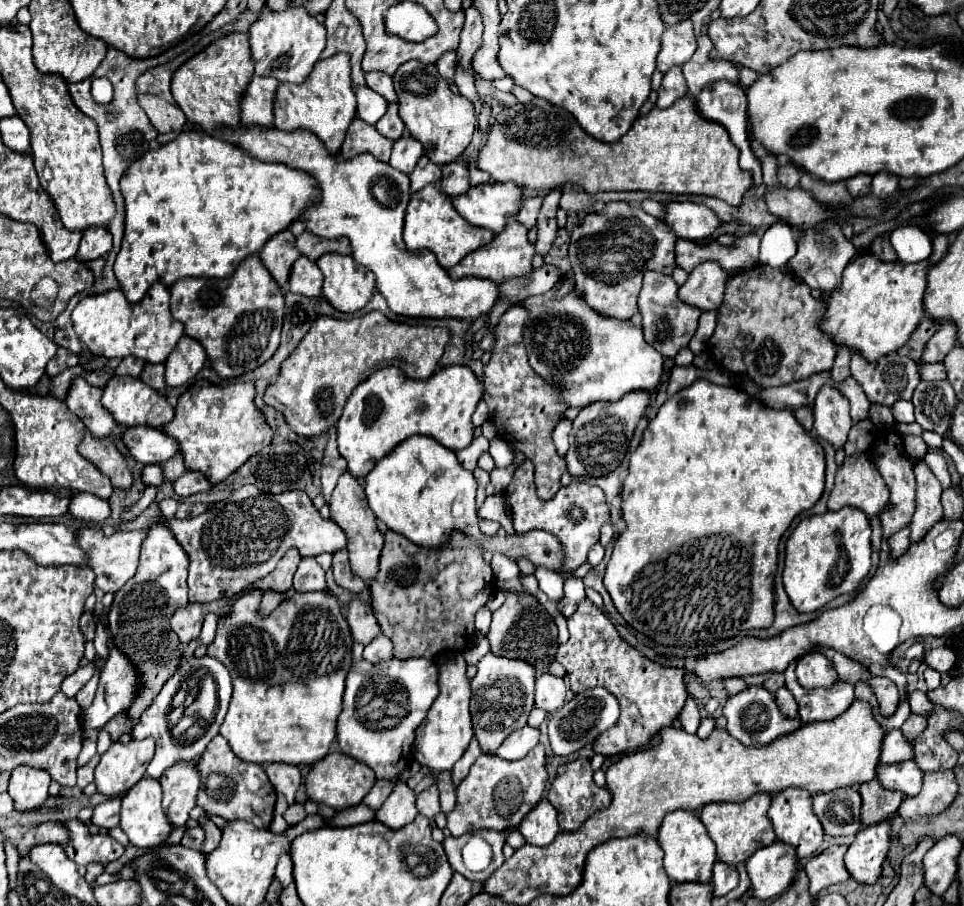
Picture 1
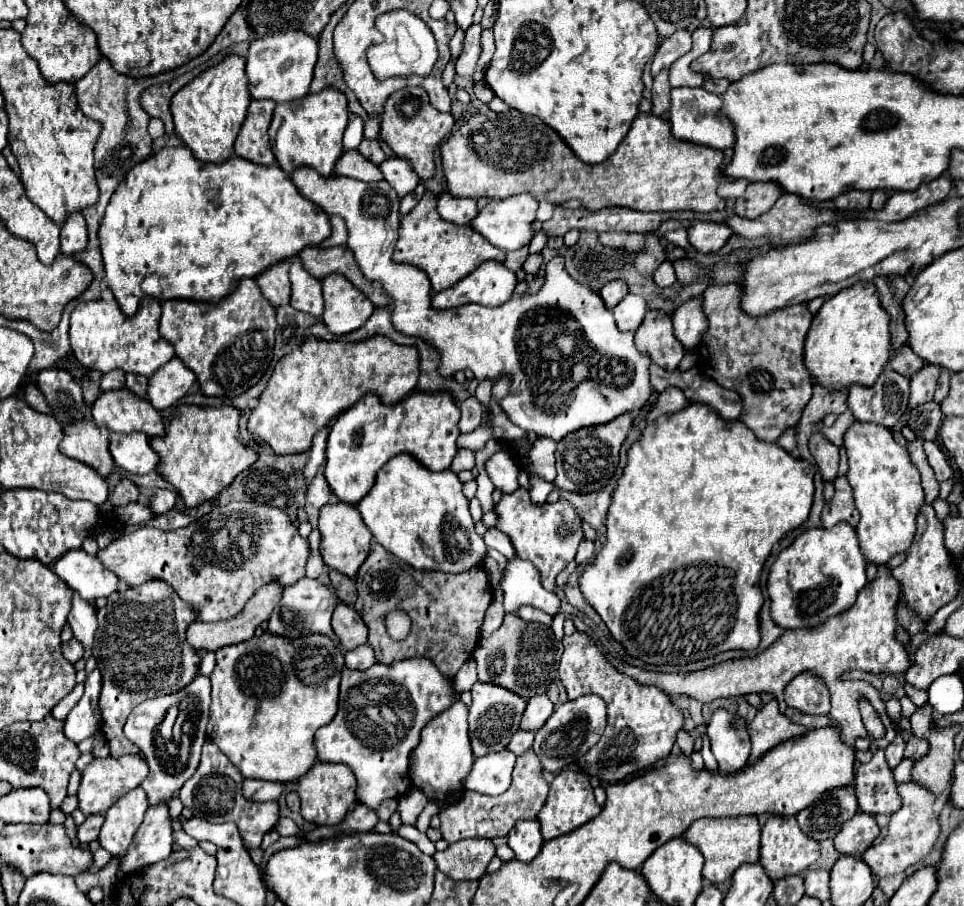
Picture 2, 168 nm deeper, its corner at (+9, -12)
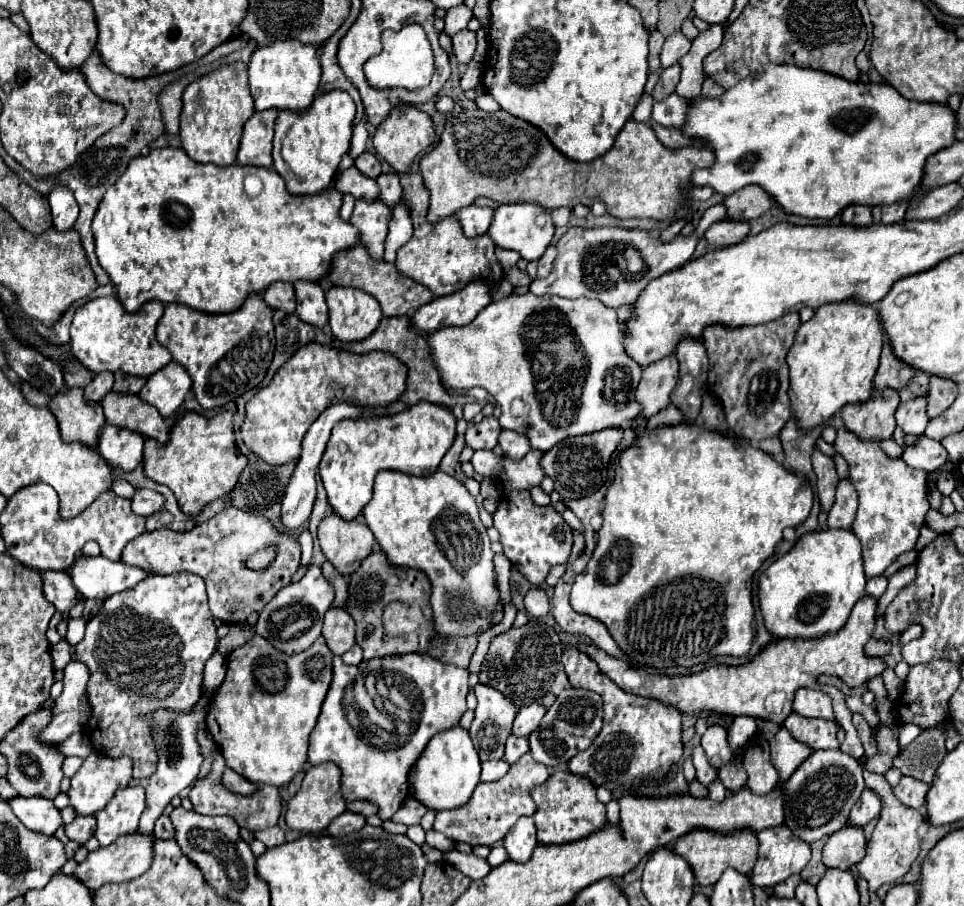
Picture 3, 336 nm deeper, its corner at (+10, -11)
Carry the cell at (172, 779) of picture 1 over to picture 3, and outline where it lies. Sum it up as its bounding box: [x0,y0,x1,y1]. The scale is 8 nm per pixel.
[72,832,154,890]

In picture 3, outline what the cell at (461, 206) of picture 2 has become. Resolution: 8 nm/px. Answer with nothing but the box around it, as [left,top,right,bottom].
[456,206,494,238]

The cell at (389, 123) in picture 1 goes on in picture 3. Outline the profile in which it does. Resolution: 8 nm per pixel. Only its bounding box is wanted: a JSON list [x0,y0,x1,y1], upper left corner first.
[354,152,380,178]

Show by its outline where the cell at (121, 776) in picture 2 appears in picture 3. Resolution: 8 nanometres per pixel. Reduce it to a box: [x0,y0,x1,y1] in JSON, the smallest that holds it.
[68,752,132,816]

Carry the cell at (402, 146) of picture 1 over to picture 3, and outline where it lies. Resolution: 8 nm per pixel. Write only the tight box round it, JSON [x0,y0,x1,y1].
[376,172,400,206]

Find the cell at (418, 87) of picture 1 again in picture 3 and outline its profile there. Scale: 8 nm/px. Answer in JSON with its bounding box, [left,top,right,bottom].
[372,104,434,174]

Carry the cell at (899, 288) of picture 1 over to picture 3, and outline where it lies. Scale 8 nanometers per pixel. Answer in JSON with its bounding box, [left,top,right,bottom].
[786,304,882,430]

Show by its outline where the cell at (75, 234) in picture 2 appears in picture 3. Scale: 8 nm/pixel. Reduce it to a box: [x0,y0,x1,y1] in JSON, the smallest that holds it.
[48,186,78,230]

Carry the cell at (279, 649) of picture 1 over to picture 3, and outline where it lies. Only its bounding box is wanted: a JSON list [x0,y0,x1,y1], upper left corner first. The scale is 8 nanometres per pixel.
[206,636,332,786]

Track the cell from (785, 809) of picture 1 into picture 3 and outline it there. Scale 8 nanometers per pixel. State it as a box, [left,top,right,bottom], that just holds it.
[752,824,810,888]

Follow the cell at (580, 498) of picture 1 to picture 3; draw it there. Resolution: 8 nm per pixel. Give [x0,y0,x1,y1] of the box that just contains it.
[494,492,572,586]

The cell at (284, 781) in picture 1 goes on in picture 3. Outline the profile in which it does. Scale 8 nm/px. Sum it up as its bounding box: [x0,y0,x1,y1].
[220,768,258,794]

